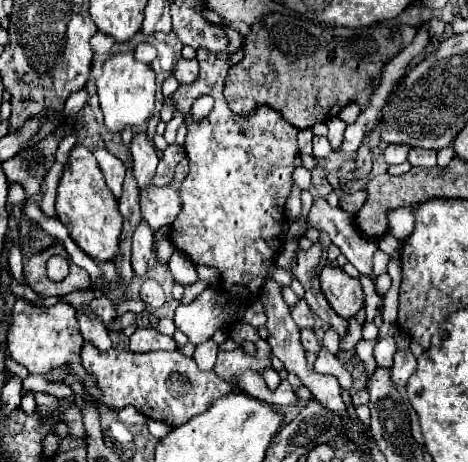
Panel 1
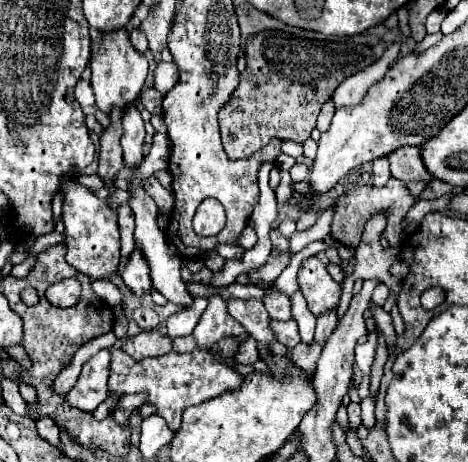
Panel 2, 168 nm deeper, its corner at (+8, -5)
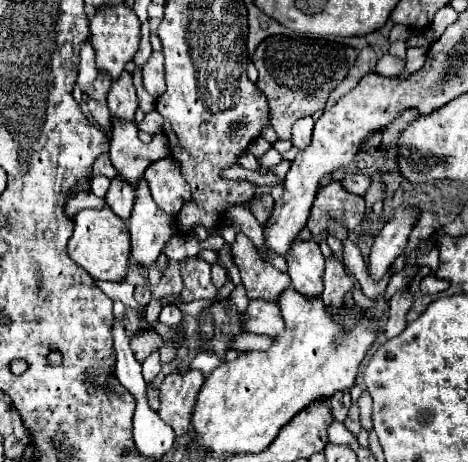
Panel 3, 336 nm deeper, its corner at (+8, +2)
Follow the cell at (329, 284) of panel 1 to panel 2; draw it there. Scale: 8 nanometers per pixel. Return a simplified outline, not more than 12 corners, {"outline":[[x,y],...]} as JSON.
{"outline":[[308,257],[298,285],[314,315],[336,307],[342,285],[326,265]]}

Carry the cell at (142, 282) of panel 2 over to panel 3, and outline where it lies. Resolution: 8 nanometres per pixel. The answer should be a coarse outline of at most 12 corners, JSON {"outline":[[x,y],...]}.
{"outline":[[144,178],[128,220],[130,258],[150,268],[176,220],[152,202]]}

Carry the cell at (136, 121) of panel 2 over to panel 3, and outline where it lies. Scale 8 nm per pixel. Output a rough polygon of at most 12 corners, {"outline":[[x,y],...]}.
{"outline":[[132,74],[112,82],[108,108],[112,116],[134,120],[138,108]]}

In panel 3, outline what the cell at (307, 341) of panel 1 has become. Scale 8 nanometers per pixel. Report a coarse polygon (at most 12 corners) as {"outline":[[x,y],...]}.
{"outline":[[250,300],[240,328],[276,336],[284,330],[280,310],[268,300]]}

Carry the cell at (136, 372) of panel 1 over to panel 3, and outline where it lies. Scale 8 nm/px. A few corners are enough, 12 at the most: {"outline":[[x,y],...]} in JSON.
{"outline":[[200,370],[160,386],[160,418],[182,436],[204,384]]}

